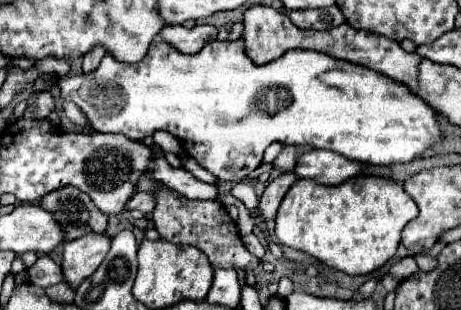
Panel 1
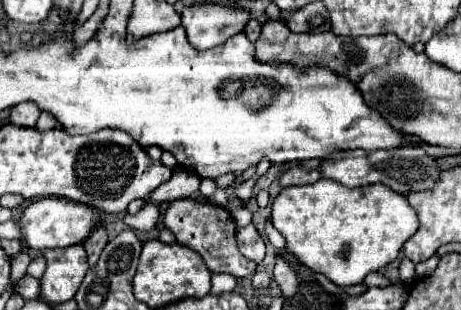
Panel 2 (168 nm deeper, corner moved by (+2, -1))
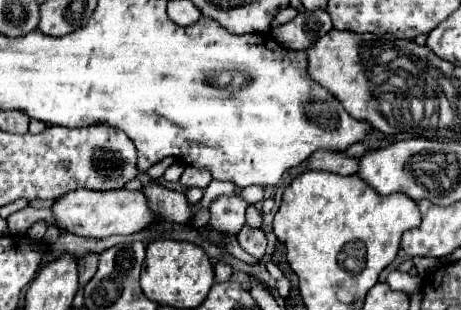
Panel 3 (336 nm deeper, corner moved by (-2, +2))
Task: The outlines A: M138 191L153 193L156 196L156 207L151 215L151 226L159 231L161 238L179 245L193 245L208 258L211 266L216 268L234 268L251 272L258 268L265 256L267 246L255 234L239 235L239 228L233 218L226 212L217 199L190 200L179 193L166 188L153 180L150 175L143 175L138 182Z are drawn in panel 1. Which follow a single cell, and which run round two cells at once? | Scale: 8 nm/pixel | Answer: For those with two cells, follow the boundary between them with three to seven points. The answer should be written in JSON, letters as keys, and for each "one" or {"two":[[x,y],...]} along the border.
{"A":{"two":[[242,236],[242,243],[260,259]]}}

